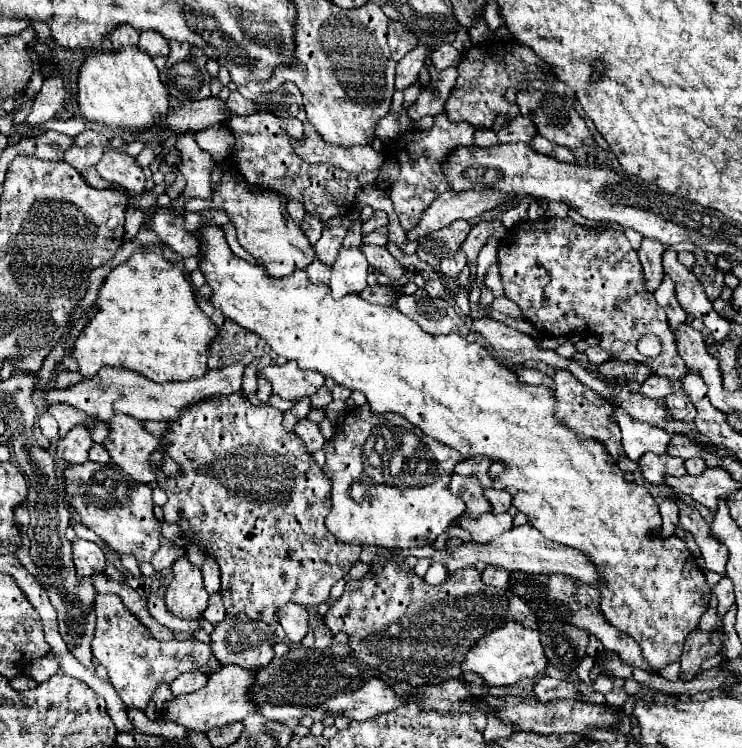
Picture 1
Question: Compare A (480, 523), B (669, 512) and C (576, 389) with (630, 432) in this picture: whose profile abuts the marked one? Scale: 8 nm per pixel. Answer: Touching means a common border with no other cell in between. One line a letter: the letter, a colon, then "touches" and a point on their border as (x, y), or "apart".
A: apart
B: apart
C: touches (620, 432)

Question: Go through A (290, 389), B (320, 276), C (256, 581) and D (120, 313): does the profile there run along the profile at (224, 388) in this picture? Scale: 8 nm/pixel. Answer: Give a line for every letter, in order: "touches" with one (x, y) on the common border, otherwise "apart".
A: apart
B: apart
C: touches (200, 400)
D: touches (143, 374)

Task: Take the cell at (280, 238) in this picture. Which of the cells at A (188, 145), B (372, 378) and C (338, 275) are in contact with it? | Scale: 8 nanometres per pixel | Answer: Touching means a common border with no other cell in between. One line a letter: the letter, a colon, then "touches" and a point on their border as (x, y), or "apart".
A: touches (199, 198)
B: touches (282, 276)
C: apart

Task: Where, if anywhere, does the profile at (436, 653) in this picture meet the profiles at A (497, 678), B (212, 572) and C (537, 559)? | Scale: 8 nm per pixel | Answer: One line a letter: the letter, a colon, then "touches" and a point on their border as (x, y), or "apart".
A: touches (479, 637)
B: apart
C: touches (461, 568)

